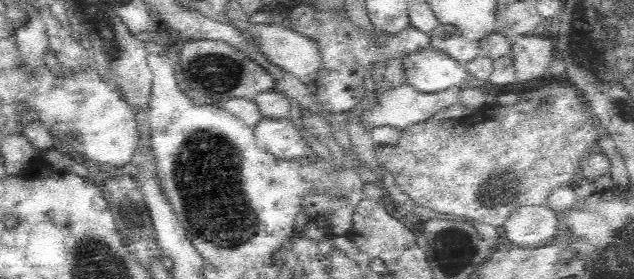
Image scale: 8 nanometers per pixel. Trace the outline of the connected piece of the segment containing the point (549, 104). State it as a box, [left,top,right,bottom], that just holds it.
[375,83,599,227]

